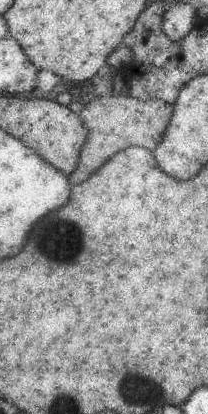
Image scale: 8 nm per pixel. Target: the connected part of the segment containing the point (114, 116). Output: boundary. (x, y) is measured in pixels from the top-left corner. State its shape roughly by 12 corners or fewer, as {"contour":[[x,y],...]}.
{"contour":[[107,95],[78,114],[90,132],[71,183],[132,146],[155,150],[174,105]]}

